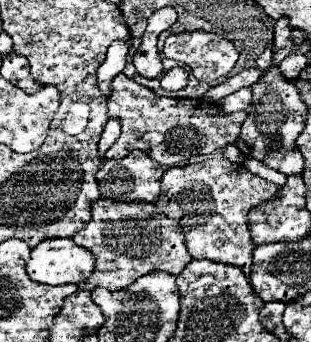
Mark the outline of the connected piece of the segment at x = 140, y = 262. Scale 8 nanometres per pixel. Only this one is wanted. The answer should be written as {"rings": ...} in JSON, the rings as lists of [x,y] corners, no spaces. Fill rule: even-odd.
{"rings":[[[100,197],[92,203],[92,219],[74,233],[74,243],[88,249],[96,257],[92,275],[78,285],[82,291],[92,291],[96,287],[106,287],[108,291],[126,289],[138,277],[164,271],[170,275],[180,275],[182,269],[192,261],[184,245],[184,233],[174,219],[168,219],[154,203],[118,203]]]}

